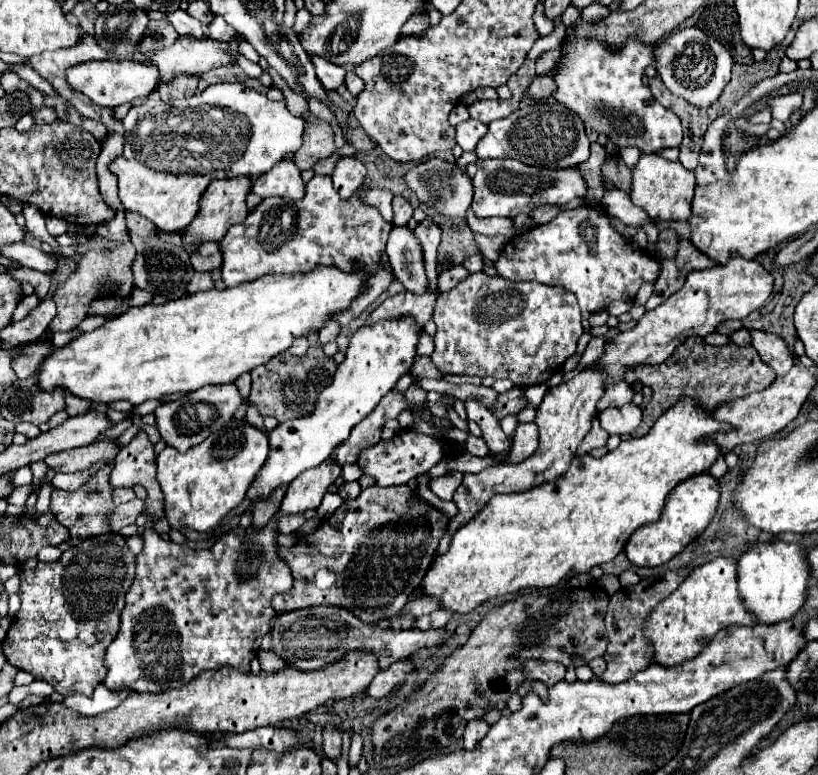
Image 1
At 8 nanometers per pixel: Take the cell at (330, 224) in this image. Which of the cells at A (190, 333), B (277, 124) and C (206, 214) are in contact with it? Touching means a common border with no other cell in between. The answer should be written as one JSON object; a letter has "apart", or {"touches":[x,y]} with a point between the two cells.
{"A":{"touches":[292,273]},"B":"apart","C":{"touches":[233,224]}}

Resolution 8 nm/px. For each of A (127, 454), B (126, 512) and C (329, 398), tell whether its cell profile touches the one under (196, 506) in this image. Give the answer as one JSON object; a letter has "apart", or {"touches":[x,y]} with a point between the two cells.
{"A":{"touches":[159,486]},"B":"apart","C":{"touches":[260,469]}}

